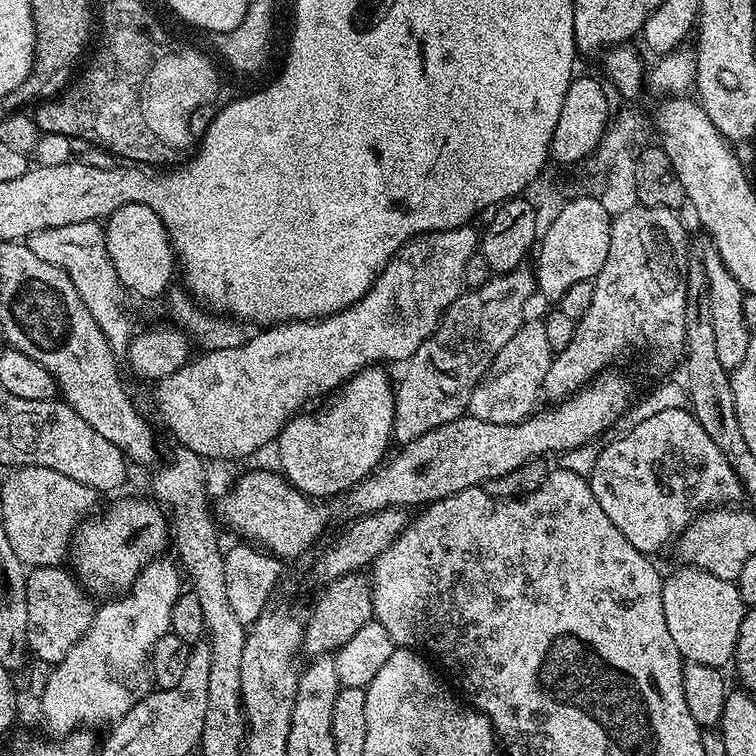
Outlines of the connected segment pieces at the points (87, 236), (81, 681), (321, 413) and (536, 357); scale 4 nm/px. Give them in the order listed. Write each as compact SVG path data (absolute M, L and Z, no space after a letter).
M81 218L75 222L60 222L46 226L26 238L28 249L42 262L50 262L50 266L58 266L58 270L66 270L66 274L86 302L86 308L98 322L98 330L106 334L112 349L117 354L127 353L128 344L132 341L134 327L132 328L132 316L124 305L126 289L121 284L118 274L114 270L114 262L110 262L110 254L106 250L106 238L104 237L104 224L95 224L92 220Z
M164 559L150 561L131 588L115 598L105 599L97 607L90 630L49 671L52 673L40 696L40 716L49 737L71 736L80 729L95 729L95 724L111 725L153 691L152 651L158 638L169 635L170 612L182 591L181 569Z
M369 366L361 372L356 372L340 385L335 395L331 397L333 400L325 408L320 408L309 416L304 416L305 414L293 416L288 425L276 435L274 449L276 448L276 456L280 459L279 471L302 494L313 498L332 498L328 496L336 495L339 497L361 480L365 480L367 476L373 475L389 455L388 444L393 443L396 393L393 377L391 380L382 369L380 366Z
M525 319L518 334L514 334L514 338L498 350L494 362L474 386L468 412L474 418L482 418L482 422L516 424L519 420L525 420L537 407L536 399L541 399L546 370L550 370L553 355L543 319Z

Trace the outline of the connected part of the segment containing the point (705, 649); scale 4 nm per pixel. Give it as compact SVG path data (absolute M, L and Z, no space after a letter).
M680 567L684 568L676 568L663 577L662 614L666 614L666 630L670 630L670 638L674 638L674 646L678 646L685 661L723 669L724 664L733 663L746 606L733 581L714 578L714 574L701 568Z

